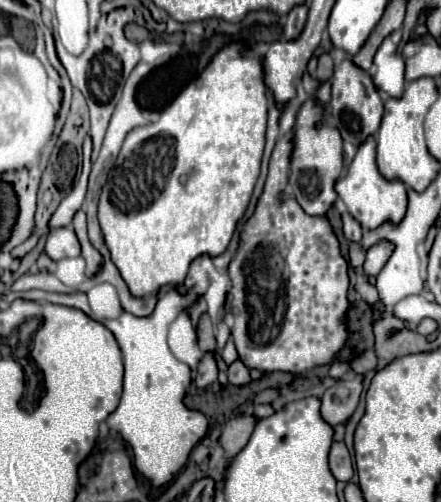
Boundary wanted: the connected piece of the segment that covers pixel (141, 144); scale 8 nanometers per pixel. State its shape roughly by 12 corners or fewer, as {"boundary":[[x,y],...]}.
{"boundary":[[233,41],[125,137],[97,217],[135,297],[227,249],[263,63]]}

